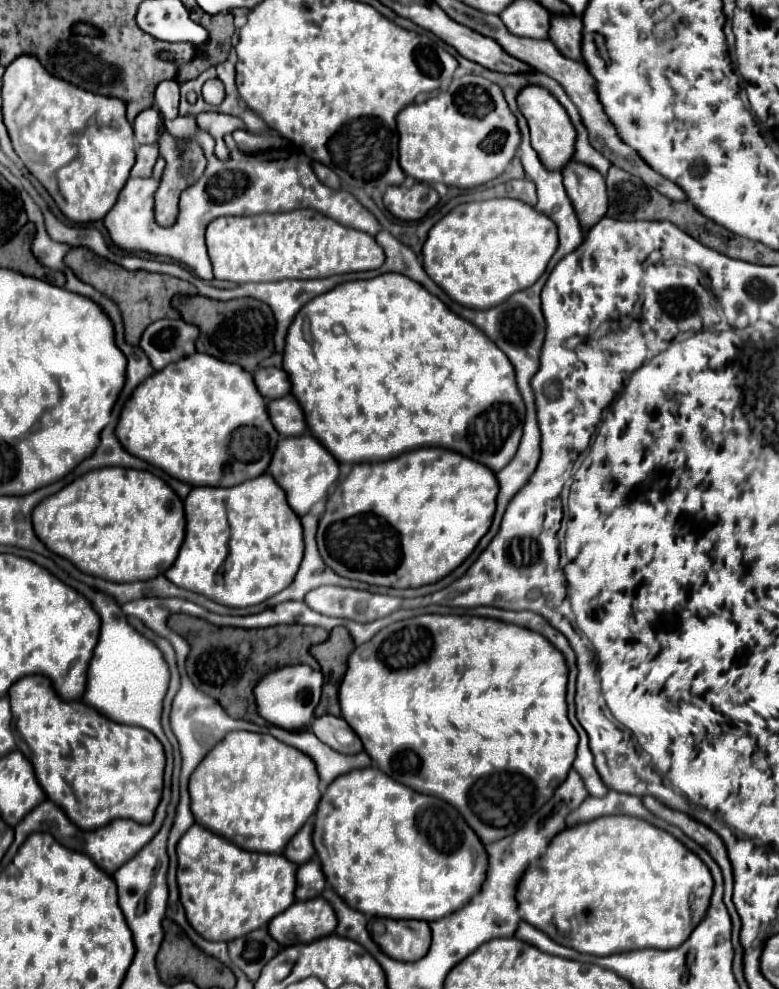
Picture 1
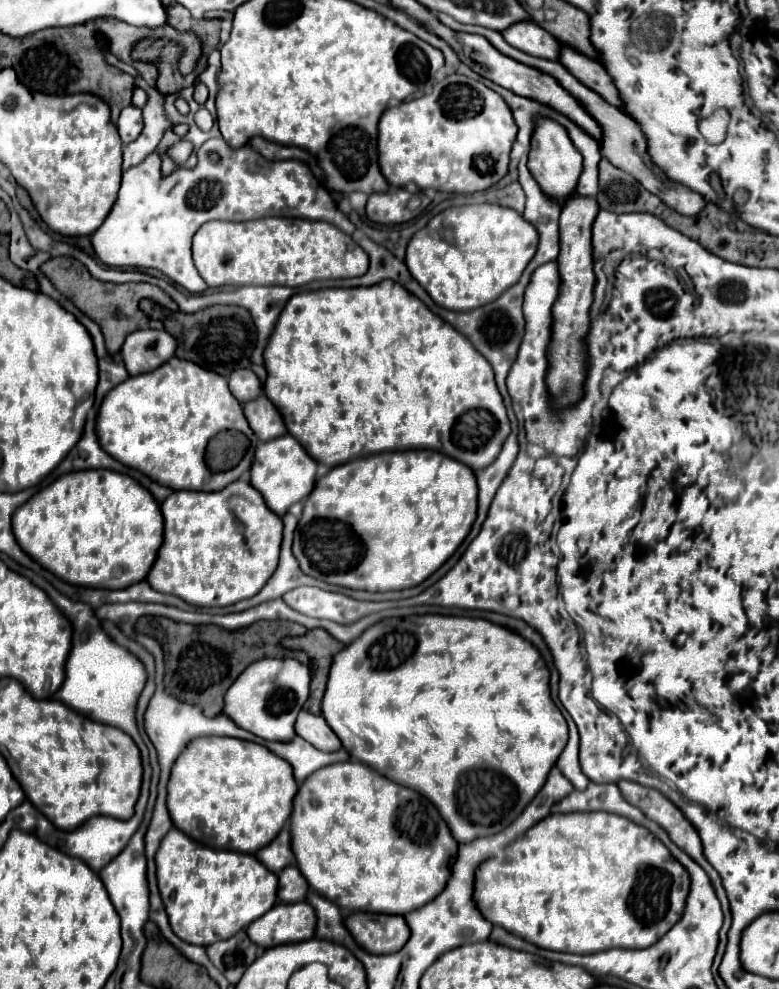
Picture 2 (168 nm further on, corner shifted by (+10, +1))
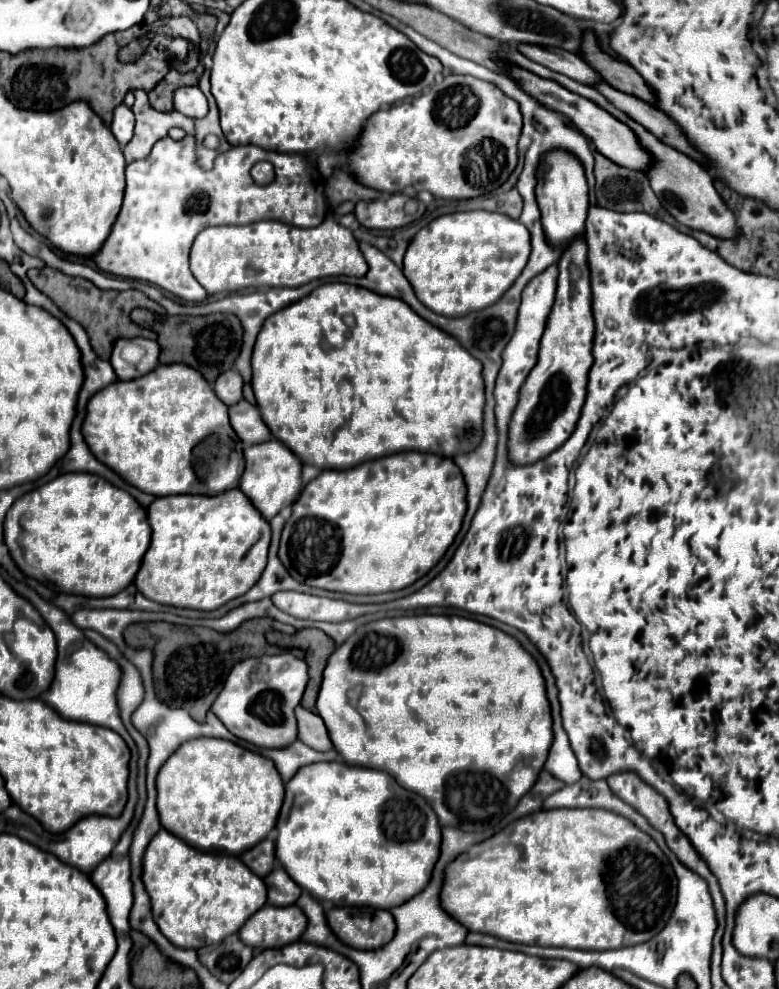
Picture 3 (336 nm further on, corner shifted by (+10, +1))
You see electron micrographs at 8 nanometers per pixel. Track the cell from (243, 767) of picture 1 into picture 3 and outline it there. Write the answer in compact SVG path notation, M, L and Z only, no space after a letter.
M190 739L168 757L156 777L156 807L164 829L206 853L240 857L276 823L284 785L266 757L226 739Z

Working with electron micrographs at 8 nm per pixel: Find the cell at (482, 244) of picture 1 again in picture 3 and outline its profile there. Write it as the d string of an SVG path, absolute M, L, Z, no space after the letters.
M458 211L430 221L416 233L402 271L428 309L460 317L494 305L518 279L528 255L530 233L520 221L492 211Z

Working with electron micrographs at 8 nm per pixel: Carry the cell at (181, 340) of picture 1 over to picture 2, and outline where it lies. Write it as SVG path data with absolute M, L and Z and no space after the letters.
M140 329L126 337L122 357L130 375L148 373L172 359L176 351L176 337L166 329Z

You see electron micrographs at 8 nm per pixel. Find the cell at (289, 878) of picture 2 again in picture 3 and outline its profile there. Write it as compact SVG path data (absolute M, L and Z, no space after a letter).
M274 869L272 873L268 873L268 877L264 877L266 889L268 889L268 903L270 905L292 905L296 903L296 899L300 897L300 887L288 877L288 873L284 873L284 869Z

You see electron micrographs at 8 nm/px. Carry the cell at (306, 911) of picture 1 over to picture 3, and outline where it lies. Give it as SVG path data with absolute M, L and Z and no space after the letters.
M264 905L244 923L238 935L246 945L274 949L298 941L306 925L308 919L304 917L298 905L288 907Z

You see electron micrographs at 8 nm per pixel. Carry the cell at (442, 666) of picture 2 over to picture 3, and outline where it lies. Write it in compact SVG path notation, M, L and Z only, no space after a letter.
M414 615L414 617L394 617L394 619L380 619L370 621L356 629L348 641L344 641L336 651L330 655L328 665L324 669L324 681L318 695L318 715L324 719L328 727L328 735L332 739L334 749L338 755L348 761L348 765L364 765L370 769L384 769L404 789L412 789L420 793L426 801L430 801L432 809L436 811L440 825L444 827L458 827L462 831L482 831L488 823L498 823L508 811L512 811L520 797L532 789L538 773L544 767L548 757L548 749L552 745L552 717L550 717L550 703L546 699L544 677L540 667L532 659L532 655L510 635L494 629L490 625L456 617L456 615Z

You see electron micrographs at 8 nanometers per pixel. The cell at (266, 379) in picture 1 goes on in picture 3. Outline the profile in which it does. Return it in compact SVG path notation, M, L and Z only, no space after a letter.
M230 369L226 373L220 373L220 377L216 377L214 381L214 393L226 405L234 405L236 401L240 401L242 399L242 377L238 375L238 371Z

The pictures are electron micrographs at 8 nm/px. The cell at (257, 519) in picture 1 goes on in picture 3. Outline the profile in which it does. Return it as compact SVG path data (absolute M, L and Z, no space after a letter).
M240 489L224 491L214 497L156 497L146 511L152 537L134 585L150 601L196 611L214 611L244 595L260 579L268 559L270 525Z

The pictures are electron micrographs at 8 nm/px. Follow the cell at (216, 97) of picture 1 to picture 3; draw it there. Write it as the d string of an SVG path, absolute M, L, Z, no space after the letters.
M180 87L174 93L174 109L190 119L202 119L208 113L208 101L198 87Z

